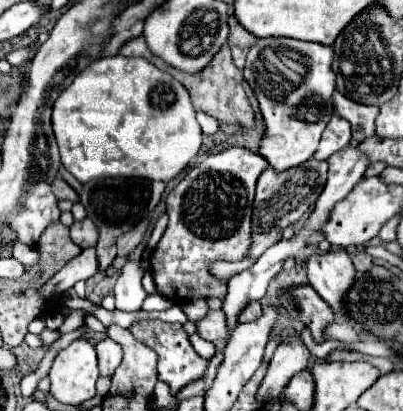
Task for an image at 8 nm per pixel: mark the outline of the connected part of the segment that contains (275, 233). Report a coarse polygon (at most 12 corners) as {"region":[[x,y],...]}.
{"region":[[313,158],[257,182],[251,246],[241,262],[213,262],[227,284],[253,266],[325,188],[327,162]]}

